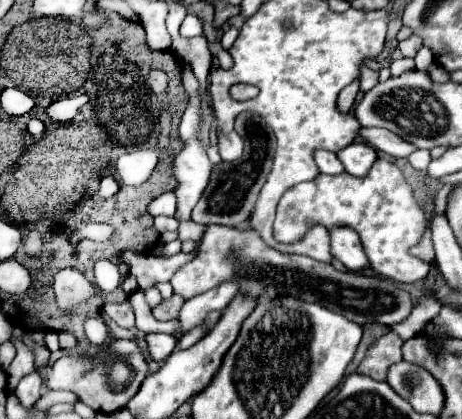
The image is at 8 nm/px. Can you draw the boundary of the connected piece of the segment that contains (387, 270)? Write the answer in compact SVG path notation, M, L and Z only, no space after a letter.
M376 159L370 173L364 177L354 177L350 173L340 173L334 177L318 175L314 181L288 189L278 203L274 237L280 243L294 243L316 223L326 229L336 225L356 229L370 267L386 279L396 283L412 283L428 275L430 263L410 255L410 247L418 245L426 231L426 211L414 199L412 187L406 183L402 171L386 159Z

